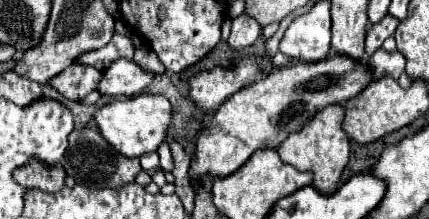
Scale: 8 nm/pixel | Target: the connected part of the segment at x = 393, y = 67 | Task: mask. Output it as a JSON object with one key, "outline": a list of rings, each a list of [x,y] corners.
{"outline":[[[384,48],[376,50],[374,56],[368,60],[370,68],[372,68],[372,78],[382,78],[382,76],[392,76],[394,80],[398,80],[398,76],[404,72],[404,56],[400,56],[398,52],[386,52]]]}

